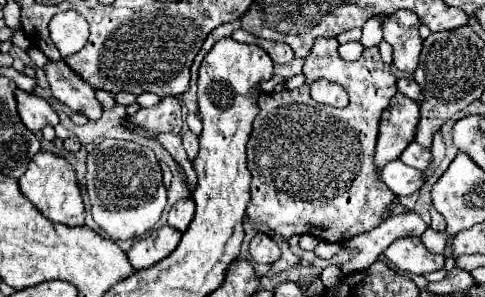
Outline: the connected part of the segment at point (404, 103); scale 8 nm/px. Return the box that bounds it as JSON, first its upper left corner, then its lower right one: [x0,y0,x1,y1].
[376,93,420,169]

